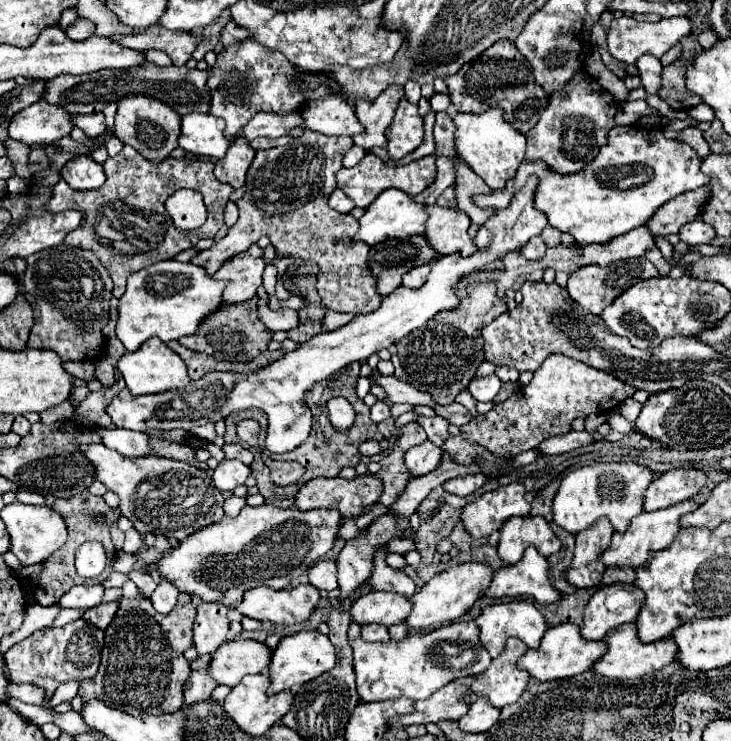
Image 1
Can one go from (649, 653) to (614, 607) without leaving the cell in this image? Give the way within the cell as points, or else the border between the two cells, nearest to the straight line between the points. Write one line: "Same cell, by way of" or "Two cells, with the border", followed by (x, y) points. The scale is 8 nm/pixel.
Two cells, with the border (605, 639), (605, 637), (609, 634), (610, 630), (613, 630), (618, 626), (624, 625), (625, 623), (635, 622)

